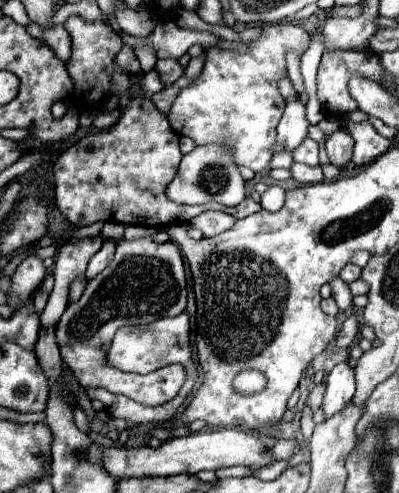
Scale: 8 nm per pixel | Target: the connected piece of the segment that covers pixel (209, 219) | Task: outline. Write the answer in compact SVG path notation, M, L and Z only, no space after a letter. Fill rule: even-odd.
M205 211L201 215L197 215L197 219L189 221L189 227L197 227L203 231L205 237L215 237L223 231L227 231L229 227L235 225L235 217L223 211Z

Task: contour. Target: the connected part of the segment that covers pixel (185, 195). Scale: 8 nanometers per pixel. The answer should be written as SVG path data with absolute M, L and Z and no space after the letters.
M199 145L191 153L187 153L181 159L175 179L167 187L167 195L175 203L183 205L203 205L215 201L227 207L235 207L237 203L241 203L245 199L245 179L239 173L239 167L229 145Z

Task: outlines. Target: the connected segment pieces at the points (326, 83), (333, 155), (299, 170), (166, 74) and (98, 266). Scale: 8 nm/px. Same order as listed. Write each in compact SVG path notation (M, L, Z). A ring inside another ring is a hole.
M325 51L317 71L317 97L325 109L337 113L355 111L347 81L353 71L357 75L365 75L369 79L377 79L381 83L381 65L377 63L379 55L361 53L361 51Z
M339 129L337 133L331 133L327 137L325 149L327 149L329 161L335 167L343 167L345 163L351 161L351 155L353 155L353 139L351 139L351 135L345 129Z
M293 165L291 167L291 175L293 175L293 179L297 183L303 183L303 185L307 185L307 183L321 183L321 179L323 179L323 171L321 171L319 165L317 167Z
M159 59L159 61L157 61L157 71L161 73L163 83L171 85L171 83L175 83L179 77L183 77L185 67L183 67L177 59Z
M113 239L103 241L103 247L91 257L91 261L87 265L87 273L85 273L87 279L93 279L99 271L103 271L111 263L111 259L115 255L115 247L117 247L117 243Z

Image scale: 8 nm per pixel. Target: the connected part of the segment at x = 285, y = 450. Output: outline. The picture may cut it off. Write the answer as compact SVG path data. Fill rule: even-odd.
M277 441L271 449L271 455L273 455L273 459L289 459L291 455L293 455L293 451L295 451L295 447L297 447L297 443L295 441Z

